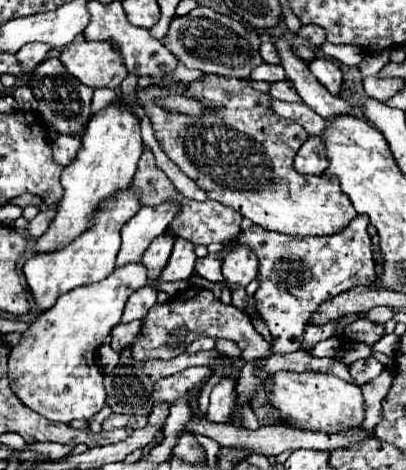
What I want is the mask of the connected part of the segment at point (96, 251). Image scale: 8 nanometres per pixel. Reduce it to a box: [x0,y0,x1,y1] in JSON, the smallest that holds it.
[23,189,141,311]

